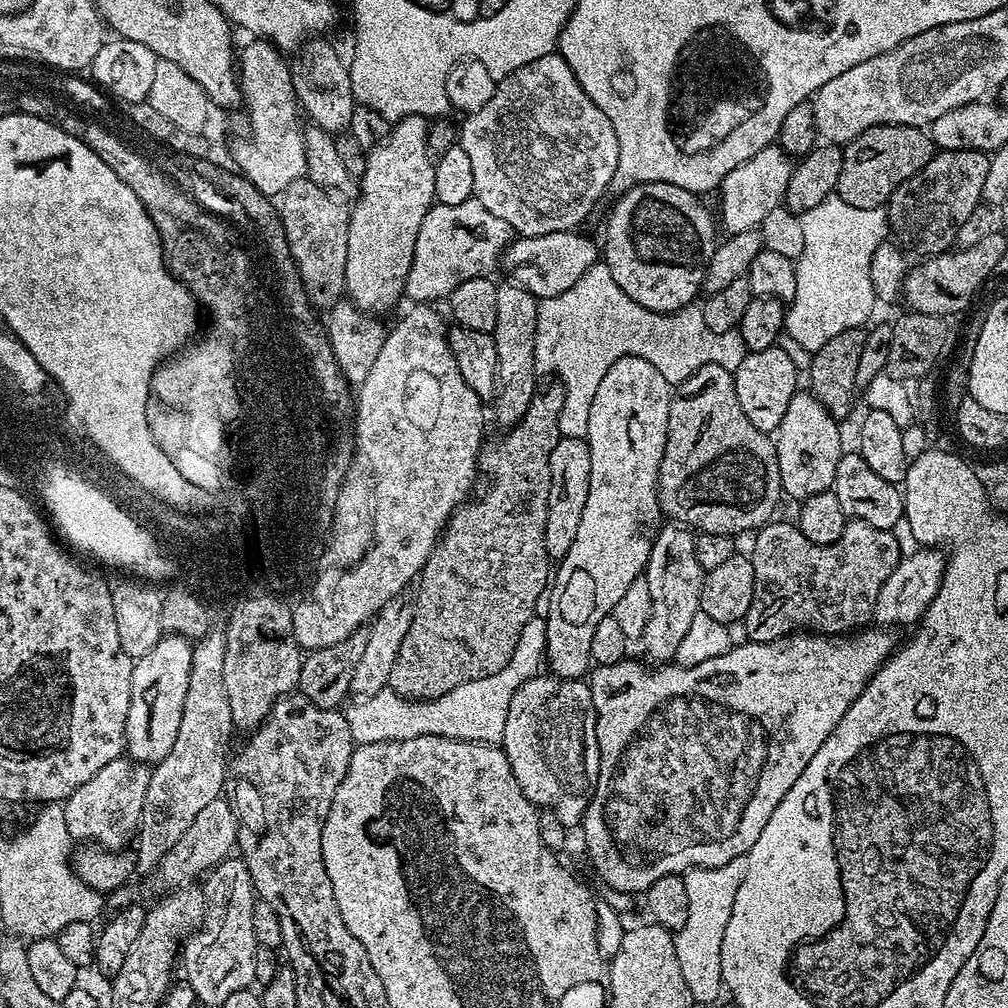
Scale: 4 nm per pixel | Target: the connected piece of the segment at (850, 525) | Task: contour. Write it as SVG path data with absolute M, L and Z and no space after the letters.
M849 519L844 525L842 536L836 542L818 546L802 534L795 523L776 524L769 522L755 533L750 559L754 566L754 598L750 610L744 615L742 629L753 644L765 644L793 634L823 634L835 636L859 629L869 623L874 602L878 602L878 590L882 582L902 559L900 540L895 531L870 526L870 522Z

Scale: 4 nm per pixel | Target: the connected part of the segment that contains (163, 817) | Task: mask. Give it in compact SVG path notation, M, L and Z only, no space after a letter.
M209 627L208 633L192 645L190 658L190 686L186 686L186 702L182 705L182 722L178 726L178 738L170 754L162 758L160 764L152 768L150 786L146 786L146 802L142 806L140 830L134 837L134 864L137 869L151 873L160 865L162 858L190 830L194 818L209 802L221 799L226 788L226 761L229 759L228 739L234 733L230 698L226 698L226 681L222 678L222 669L226 659L226 638L223 627Z

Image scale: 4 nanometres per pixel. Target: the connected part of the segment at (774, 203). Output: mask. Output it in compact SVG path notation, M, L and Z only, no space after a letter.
M779 146L758 150L758 154L742 162L742 166L734 166L734 170L726 174L726 178L720 183L718 189L721 216L719 219L722 221L723 231L731 234L751 228L759 229L762 218L766 218L770 210L783 205L786 186L790 182L793 167L793 157L781 150Z

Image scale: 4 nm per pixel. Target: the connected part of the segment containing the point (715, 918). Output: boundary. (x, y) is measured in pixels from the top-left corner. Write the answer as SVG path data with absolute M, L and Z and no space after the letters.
M739 856L726 866L717 868L689 868L683 873L686 882L686 922L674 932L674 954L678 954L678 966L682 969L682 979L686 982L686 990L690 990L693 1001L699 1004L712 1004L725 991L722 978L722 938L726 934L726 926L730 922L730 914L734 910L734 894L738 894L738 886L742 886L742 878L748 869L745 857Z

